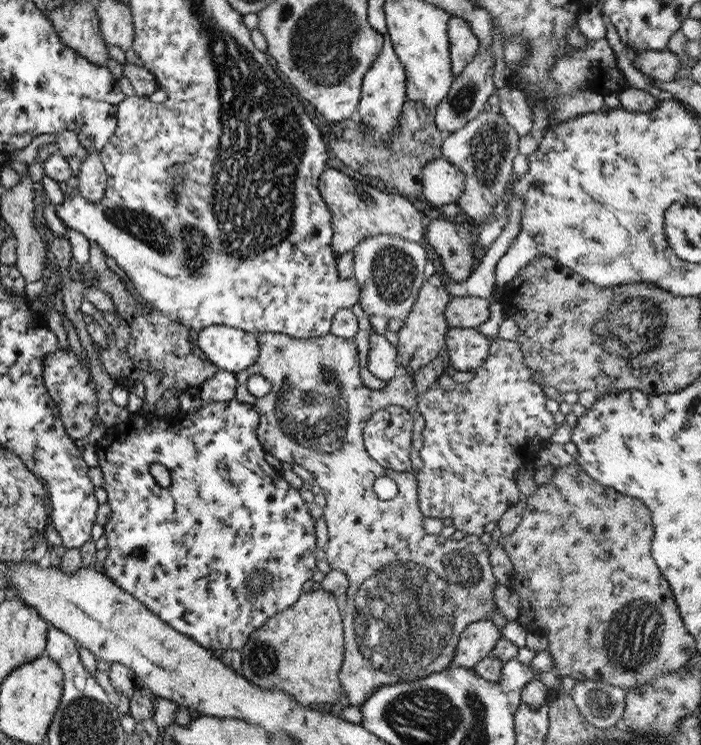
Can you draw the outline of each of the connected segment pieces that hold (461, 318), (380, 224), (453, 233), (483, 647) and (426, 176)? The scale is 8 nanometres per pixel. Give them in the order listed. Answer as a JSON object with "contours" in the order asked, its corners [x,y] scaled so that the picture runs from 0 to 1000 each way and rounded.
{"contours":[[[[646,397],[632,415],[643,444],[678,444],[698,427],[700,404],[676,397]]],[[[472,219],[454,239],[452,256],[461,267],[472,291],[474,321],[471,332],[481,349],[521,318],[556,314],[583,325],[601,322],[601,295],[598,285],[581,267],[555,255],[528,250],[528,244],[506,243],[491,234],[484,223]]],[[[628,291],[615,294],[608,307],[609,328],[621,336],[638,373],[652,381],[660,379],[673,364],[673,323],[658,321],[649,302]]],[[[699,831],[669,836],[655,850],[643,894],[675,897],[680,889],[700,881],[702,870],[713,854],[713,847]]],[[[631,209],[608,219],[602,228],[601,258],[606,268],[625,279],[652,271],[660,259],[662,234]]]]}

